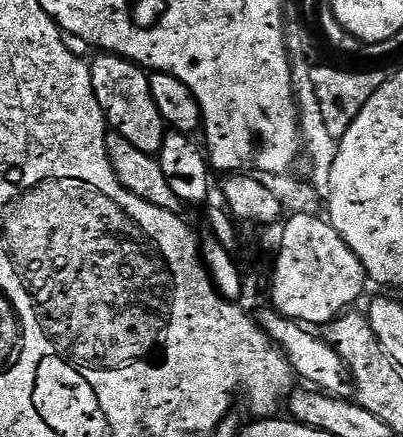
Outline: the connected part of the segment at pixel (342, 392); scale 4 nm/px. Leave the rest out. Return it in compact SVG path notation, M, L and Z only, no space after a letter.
M264 305L254 313L257 324L264 332L269 335L271 341L278 345L285 353L287 361L295 374L314 384L315 388L329 393L331 396L351 398L355 394L355 388L350 380L350 369L340 359L340 355L325 338L312 334L304 325L294 320L288 319L286 316L280 315L273 309L273 306Z

